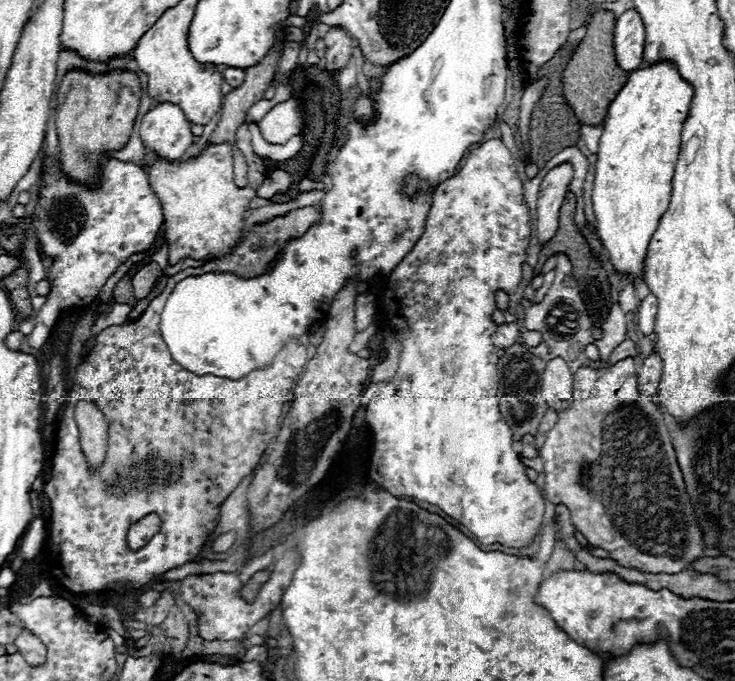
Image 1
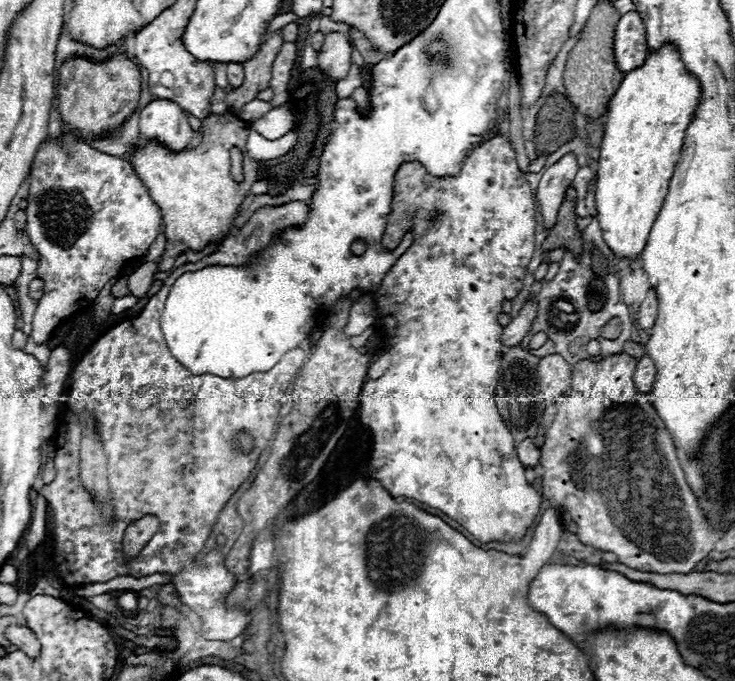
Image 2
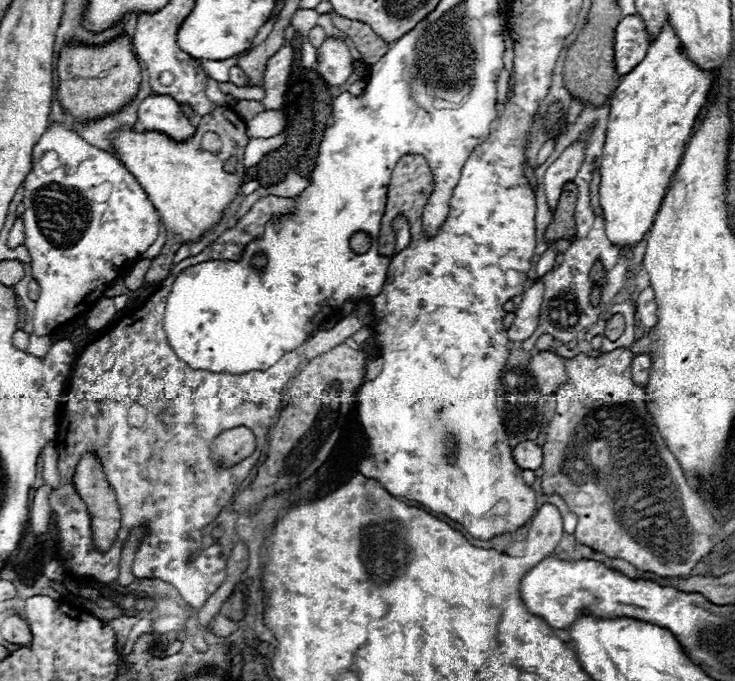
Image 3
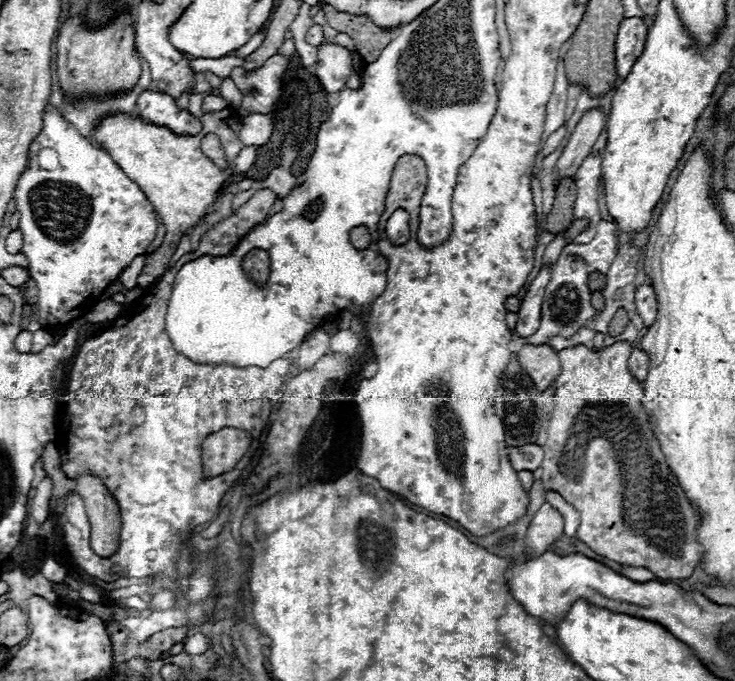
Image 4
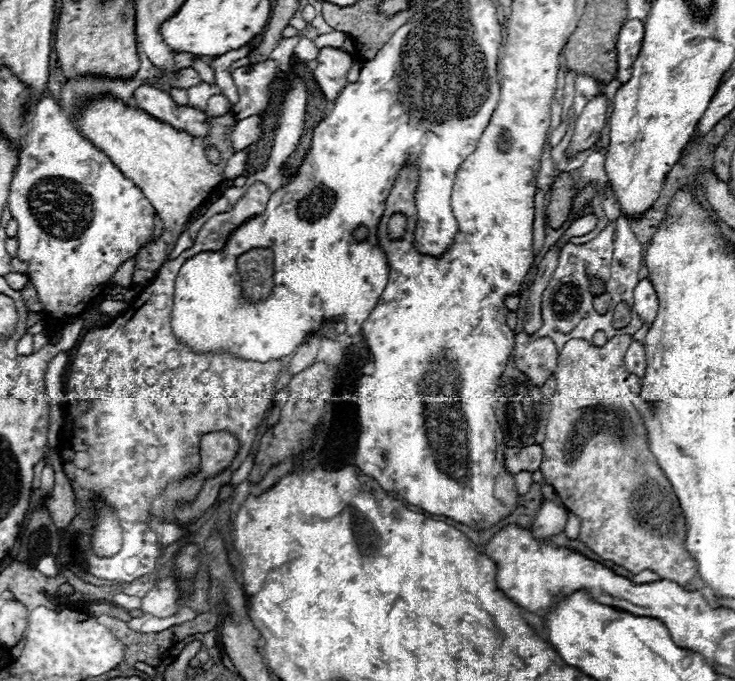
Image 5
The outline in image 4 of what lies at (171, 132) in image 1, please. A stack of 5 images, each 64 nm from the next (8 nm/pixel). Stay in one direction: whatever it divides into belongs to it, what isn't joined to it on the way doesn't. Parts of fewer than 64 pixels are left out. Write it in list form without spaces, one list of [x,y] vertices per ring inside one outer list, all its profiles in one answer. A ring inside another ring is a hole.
[[[144,90],[138,100],[138,116],[142,116],[148,122],[154,122],[158,126],[166,126],[176,134],[198,134],[202,130],[202,122],[194,118],[188,110],[180,110],[172,96]]]

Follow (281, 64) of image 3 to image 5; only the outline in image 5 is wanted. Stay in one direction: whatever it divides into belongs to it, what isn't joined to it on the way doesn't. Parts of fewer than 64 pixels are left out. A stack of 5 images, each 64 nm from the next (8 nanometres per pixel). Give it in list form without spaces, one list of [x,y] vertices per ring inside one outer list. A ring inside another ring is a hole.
[[[272,60],[242,66],[232,72],[234,84],[238,88],[238,96],[240,96],[236,104],[236,108],[240,110],[232,110],[236,120],[242,120],[266,110],[270,102],[270,82],[274,76],[276,76],[276,62]]]

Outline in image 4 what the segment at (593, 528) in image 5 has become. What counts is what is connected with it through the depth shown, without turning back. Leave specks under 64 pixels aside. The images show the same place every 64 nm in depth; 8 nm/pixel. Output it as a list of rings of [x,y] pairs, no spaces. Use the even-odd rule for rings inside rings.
[[[620,340],[596,352],[588,350],[584,344],[558,352],[562,372],[556,378],[554,412],[550,416],[548,440],[542,446],[542,484],[546,490],[558,492],[578,510],[580,526],[576,538],[596,554],[624,566],[648,568],[664,580],[680,580],[688,578],[702,558],[702,548],[694,542],[698,514],[686,506],[686,498],[682,498],[682,490],[678,490],[678,482],[674,482],[674,476],[662,458],[658,440],[650,430],[646,412],[638,400],[644,398],[644,392],[628,370],[630,350],[632,344]]]

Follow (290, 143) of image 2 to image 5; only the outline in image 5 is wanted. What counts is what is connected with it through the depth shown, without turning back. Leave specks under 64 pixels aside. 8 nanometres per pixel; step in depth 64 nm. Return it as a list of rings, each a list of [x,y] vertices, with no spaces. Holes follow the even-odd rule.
[[[244,150],[230,156],[226,162],[226,168],[224,168],[224,180],[232,180],[232,178],[240,176],[244,172],[244,164],[246,164],[246,152]]]

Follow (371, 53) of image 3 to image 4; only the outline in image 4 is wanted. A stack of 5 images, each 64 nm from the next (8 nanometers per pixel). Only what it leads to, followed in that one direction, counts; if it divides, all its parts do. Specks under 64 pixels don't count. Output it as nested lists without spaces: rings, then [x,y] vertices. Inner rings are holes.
[[[324,4],[324,14],[326,14],[328,24],[334,30],[346,32],[354,40],[356,52],[366,62],[374,62],[378,58],[378,54],[390,44],[390,40],[396,34],[396,28],[394,30],[378,28],[368,16],[356,16],[356,14],[348,14],[348,12],[338,12],[330,4]]]

